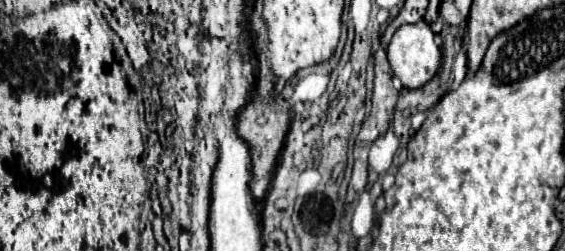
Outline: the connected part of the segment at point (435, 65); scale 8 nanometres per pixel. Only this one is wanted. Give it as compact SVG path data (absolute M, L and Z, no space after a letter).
M418 21L414 25L404 25L400 27L390 45L388 45L388 61L390 61L390 67L392 67L392 73L402 81L404 87L408 89L418 89L422 87L424 83L428 83L440 69L440 59L442 59L442 53L440 53L440 47L436 45L434 41L434 33L430 31L428 23L426 21Z

